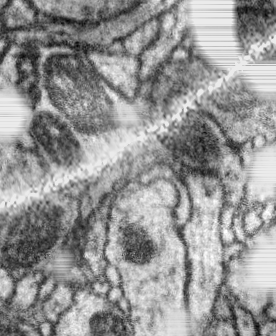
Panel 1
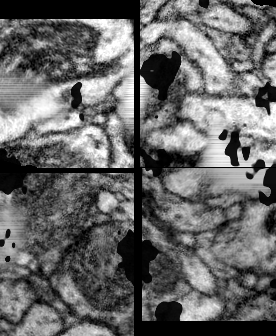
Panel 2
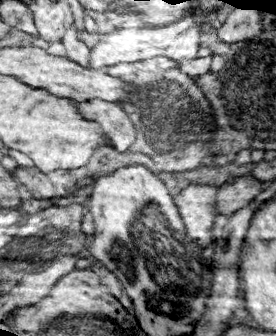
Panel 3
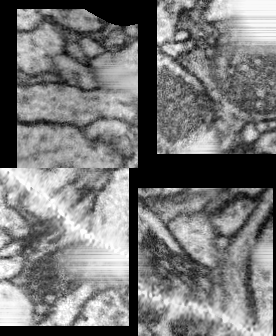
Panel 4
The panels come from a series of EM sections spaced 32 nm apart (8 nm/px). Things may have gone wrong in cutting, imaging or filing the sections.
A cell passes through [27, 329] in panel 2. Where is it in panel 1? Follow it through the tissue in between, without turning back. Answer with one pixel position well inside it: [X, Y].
[119, 69]

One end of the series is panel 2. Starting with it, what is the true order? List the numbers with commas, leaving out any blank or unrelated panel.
2, 3, 4, 1

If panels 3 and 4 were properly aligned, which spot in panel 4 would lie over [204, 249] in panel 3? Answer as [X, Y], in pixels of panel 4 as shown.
[209, 268]

